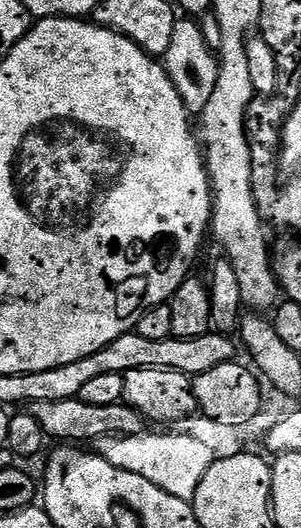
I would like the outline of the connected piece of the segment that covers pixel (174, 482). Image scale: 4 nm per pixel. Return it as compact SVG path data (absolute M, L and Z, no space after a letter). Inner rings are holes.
M106 436L94 441L93 450L113 462L113 466L141 474L141 478L149 478L153 486L165 490L165 494L173 494L173 498L188 502L194 501L201 478L205 478L209 466L213 466L217 458L217 452L199 436Z

